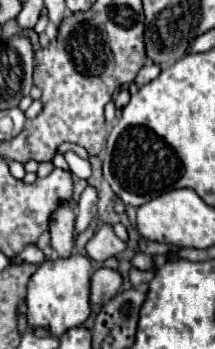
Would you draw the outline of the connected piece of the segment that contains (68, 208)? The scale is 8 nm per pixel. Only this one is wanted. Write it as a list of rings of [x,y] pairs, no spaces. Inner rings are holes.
[[[61,202],[57,206],[57,210],[51,214],[51,220],[49,220],[51,248],[61,258],[71,254],[71,248],[73,248],[73,222],[75,222],[73,202]]]

